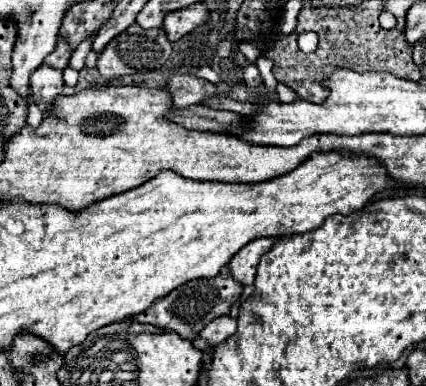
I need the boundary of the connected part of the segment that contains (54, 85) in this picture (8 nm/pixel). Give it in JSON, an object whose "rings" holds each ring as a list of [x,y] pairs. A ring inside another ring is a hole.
{"rings":[[[41,64],[31,74],[31,96],[39,104],[43,112],[47,112],[53,104],[53,100],[63,92],[63,72],[49,64]]]}

